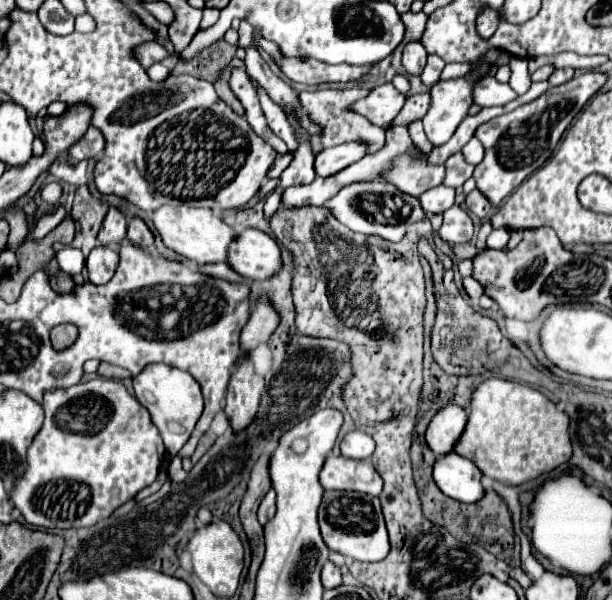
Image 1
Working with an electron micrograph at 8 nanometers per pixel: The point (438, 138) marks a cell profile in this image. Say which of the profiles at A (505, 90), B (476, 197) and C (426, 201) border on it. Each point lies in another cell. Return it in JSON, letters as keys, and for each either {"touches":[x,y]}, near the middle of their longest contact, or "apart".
{"A":{"touches":[472,88]},"B":"apart","C":"apart"}

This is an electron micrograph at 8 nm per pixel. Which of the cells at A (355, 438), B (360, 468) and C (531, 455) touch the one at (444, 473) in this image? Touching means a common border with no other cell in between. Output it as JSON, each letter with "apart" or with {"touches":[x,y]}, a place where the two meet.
{"A":"apart","B":"apart","C":{"touches":[470,461]}}

